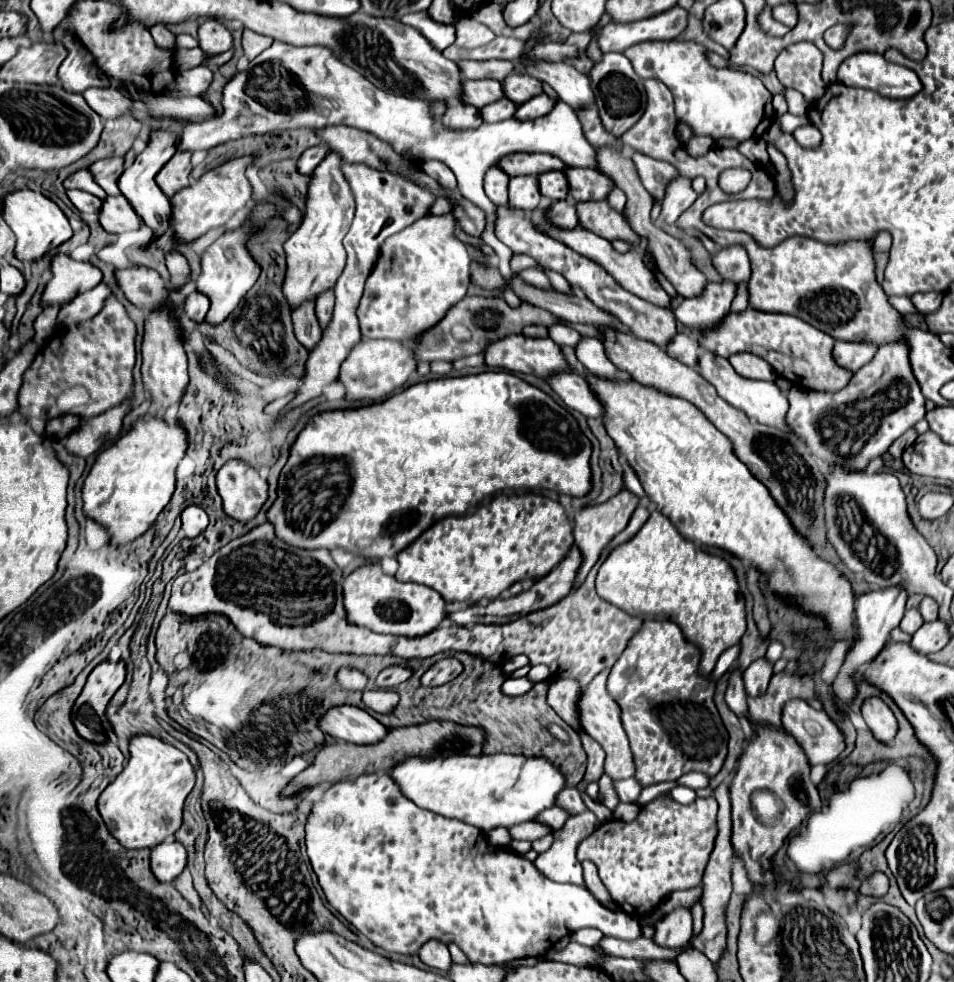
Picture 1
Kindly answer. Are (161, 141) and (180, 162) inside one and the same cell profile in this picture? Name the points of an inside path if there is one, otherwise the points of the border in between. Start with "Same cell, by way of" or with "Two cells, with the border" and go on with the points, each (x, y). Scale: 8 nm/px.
Two cells, with the border (170, 199), (160, 190), (160, 187), (156, 184), (155, 177), (164, 167), (164, 164), (177, 151)

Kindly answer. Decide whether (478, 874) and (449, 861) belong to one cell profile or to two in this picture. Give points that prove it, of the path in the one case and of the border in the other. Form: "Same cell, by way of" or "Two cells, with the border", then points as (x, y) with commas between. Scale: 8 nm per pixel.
Same cell, by way of (451, 870)

